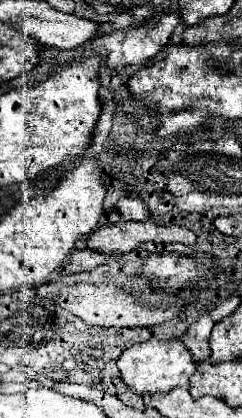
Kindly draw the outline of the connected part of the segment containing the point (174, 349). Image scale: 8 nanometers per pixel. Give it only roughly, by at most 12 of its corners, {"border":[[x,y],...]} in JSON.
{"border":[[180,337],[148,339],[118,359],[140,395],[188,387],[196,361]]}

